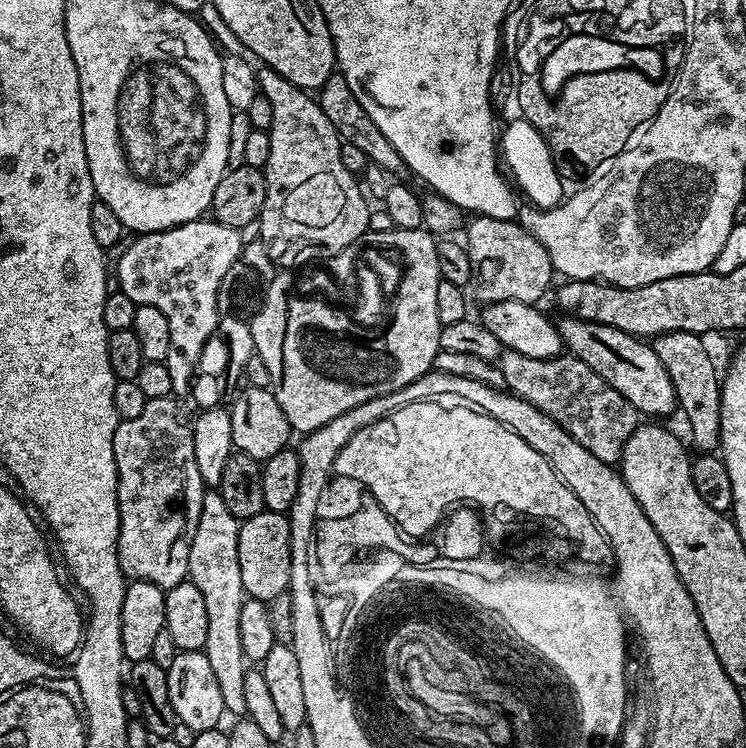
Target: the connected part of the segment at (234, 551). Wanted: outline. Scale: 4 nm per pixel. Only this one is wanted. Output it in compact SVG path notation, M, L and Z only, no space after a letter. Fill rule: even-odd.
M205 491L198 526L195 528L189 552L188 578L200 589L207 607L208 629L204 653L210 661L210 668L219 681L225 711L234 718L247 715L246 694L243 693L245 674L248 671L241 646L239 615L241 603L246 598L242 586L238 563L238 534L241 521L237 520L219 494L219 491Z

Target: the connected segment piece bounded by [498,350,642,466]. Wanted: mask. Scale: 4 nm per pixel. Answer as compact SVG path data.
M504 350L501 351L498 365L506 380L507 391L521 396L526 402L530 402L530 406L538 406L538 410L554 418L554 422L558 422L562 430L566 430L566 434L574 438L574 442L582 442L582 446L586 446L586 450L590 450L594 458L602 458L602 462L613 466L619 465L622 450L630 434L634 434L634 430L642 423L642 416L636 411L635 406L626 402L626 398L622 398L622 394L618 394L618 390L614 390L614 386L610 386L598 374L594 374L594 370L586 366L586 362L571 354L550 358L526 358L517 352Z

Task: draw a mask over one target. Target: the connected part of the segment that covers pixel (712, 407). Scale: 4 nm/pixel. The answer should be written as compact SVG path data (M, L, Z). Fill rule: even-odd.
M667 332L651 341L654 354L658 354L658 362L666 366L666 374L670 374L670 382L674 382L676 403L679 411L684 411L684 420L688 423L688 432L692 435L691 447L700 454L712 454L720 446L720 430L722 428L722 383L721 373L716 373L716 364L703 344L701 337L694 332Z

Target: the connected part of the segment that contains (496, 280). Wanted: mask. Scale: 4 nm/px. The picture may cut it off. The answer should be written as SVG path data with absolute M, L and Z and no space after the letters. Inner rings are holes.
M476 216L467 221L467 230L466 247L470 254L470 266L472 267L470 292L472 291L480 299L481 305L506 302L507 300L536 304L547 294L548 287L550 287L550 292L553 287L552 280L554 281L550 254L546 254L546 246L542 246L542 242L538 242L538 238L534 238L534 234L530 234L519 222L516 220L499 220L489 216Z

